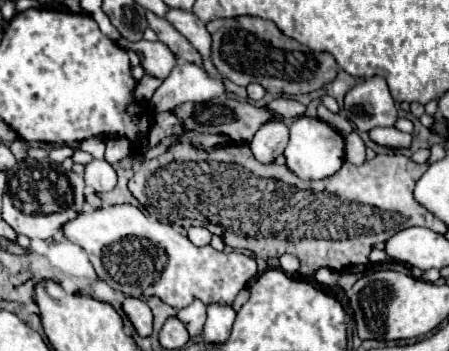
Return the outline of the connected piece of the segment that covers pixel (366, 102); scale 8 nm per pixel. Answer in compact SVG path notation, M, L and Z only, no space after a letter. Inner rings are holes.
M370 77L354 85L344 97L344 109L348 121L354 123L358 131L392 127L398 119L398 109L384 77Z

